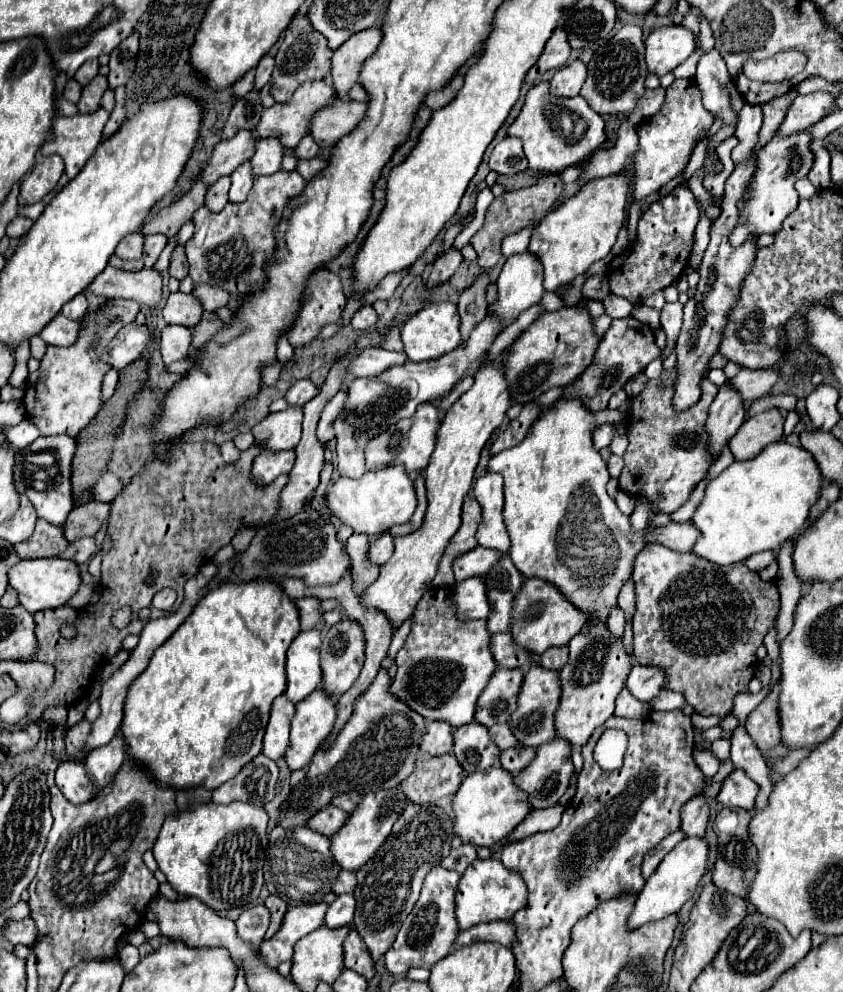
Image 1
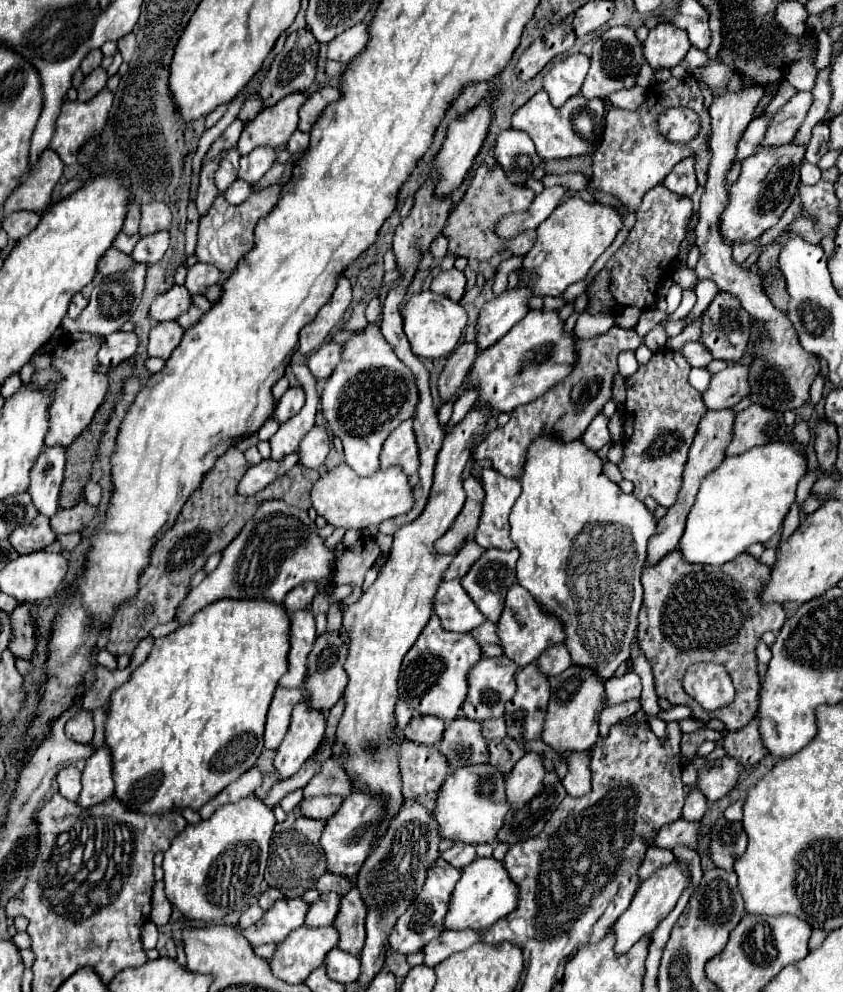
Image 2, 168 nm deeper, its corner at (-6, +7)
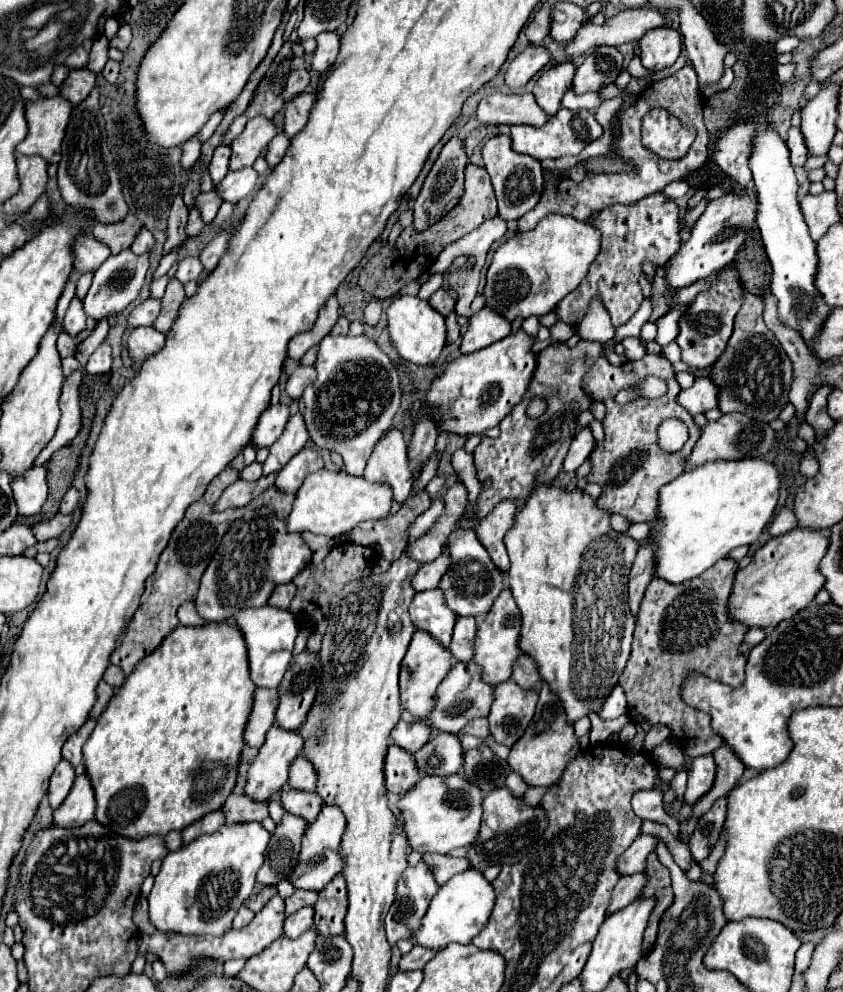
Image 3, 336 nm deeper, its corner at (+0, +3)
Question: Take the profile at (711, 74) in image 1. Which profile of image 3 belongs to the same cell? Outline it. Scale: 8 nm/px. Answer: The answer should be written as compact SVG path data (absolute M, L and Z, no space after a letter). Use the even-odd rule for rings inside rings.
M638 7L624 9L616 17L606 19L602 25L586 23L574 39L566 45L566 57L580 57L600 45L622 45L630 41L638 41L646 31L654 27L662 27L664 17L656 9Z

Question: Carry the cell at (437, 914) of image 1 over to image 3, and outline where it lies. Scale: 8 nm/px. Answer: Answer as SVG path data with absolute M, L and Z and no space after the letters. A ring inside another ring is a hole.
M422 861L402 871L396 883L396 899L386 915L386 937L390 945L396 945L398 939L412 937L436 891L438 885L432 881L432 873L428 873L428 867L422 865Z

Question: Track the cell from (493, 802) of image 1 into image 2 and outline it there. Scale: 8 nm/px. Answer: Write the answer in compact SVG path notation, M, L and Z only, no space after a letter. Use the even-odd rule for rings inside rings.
M470 765L454 771L442 785L436 801L434 819L442 829L442 837L462 843L492 843L502 829L510 803L504 793L504 775L494 765Z

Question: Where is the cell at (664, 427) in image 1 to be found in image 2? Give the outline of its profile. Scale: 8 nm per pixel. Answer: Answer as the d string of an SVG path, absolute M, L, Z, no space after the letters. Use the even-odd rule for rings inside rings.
M662 349L662 351L654 353L652 359L650 359L646 365L640 365L638 371L636 371L636 375L632 375L630 379L626 379L628 399L626 399L626 413L624 413L624 459L622 459L622 463L620 463L618 467L620 467L622 475L624 475L624 479L628 479L628 481L634 483L634 497L640 499L640 501L644 501L646 497L652 497L658 505L662 505L662 507L672 507L674 501L678 499L678 491L680 491L680 487L682 487L682 473L684 473L684 467L686 467L686 461L688 461L688 449L690 449L690 445L692 445L692 441L694 441L698 421L700 421L702 415L706 413L706 405L704 405L704 401L702 401L702 393L696 391L696 389L690 385L690 381L688 381L690 369L692 369L692 365L686 361L686 357L684 357L682 351L668 351L668 349Z

